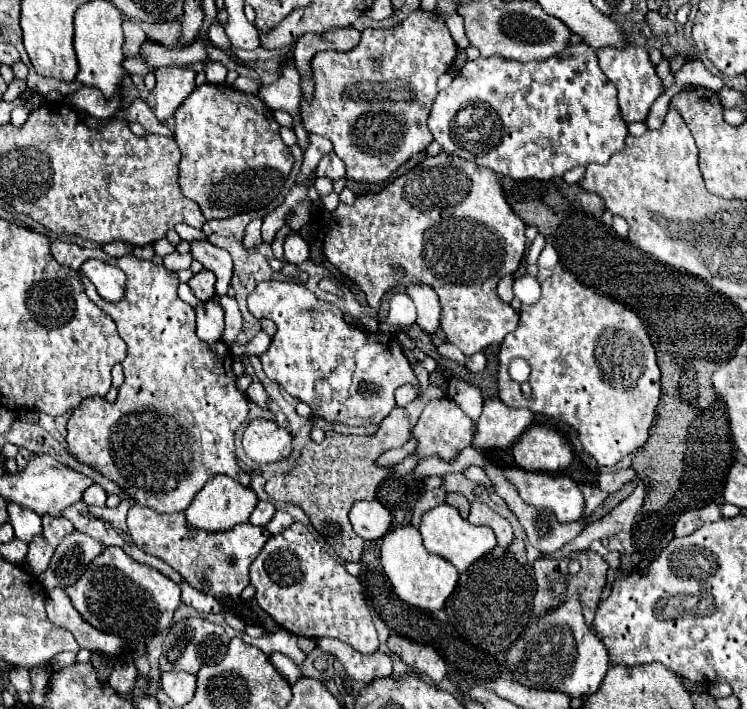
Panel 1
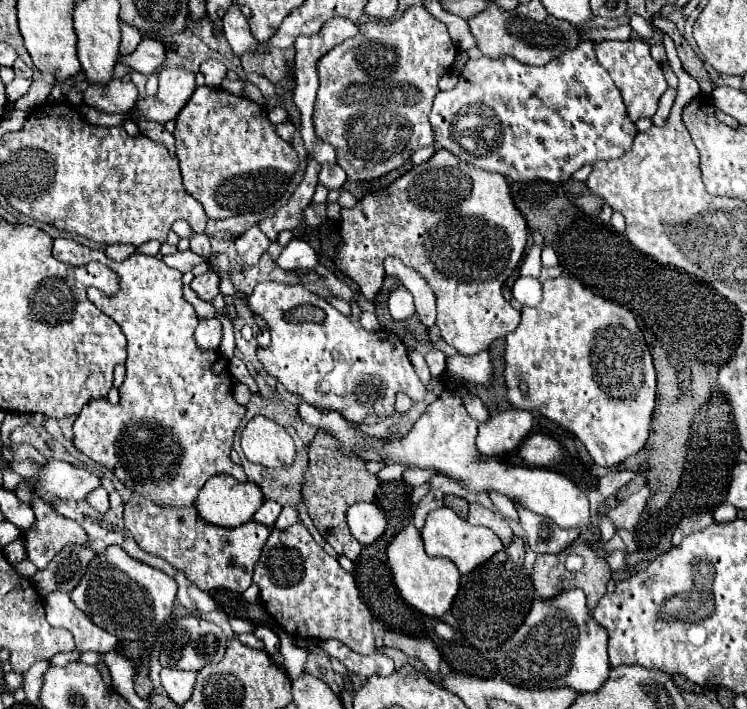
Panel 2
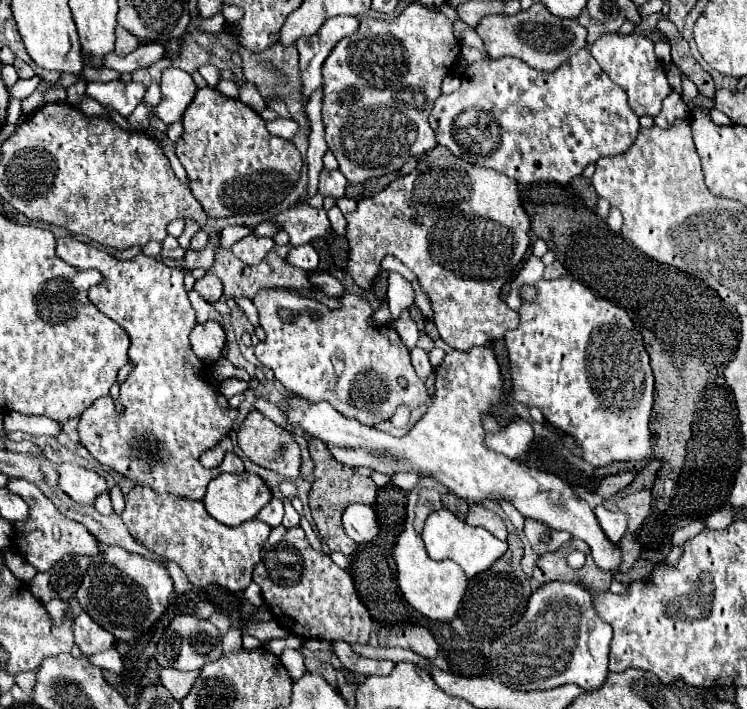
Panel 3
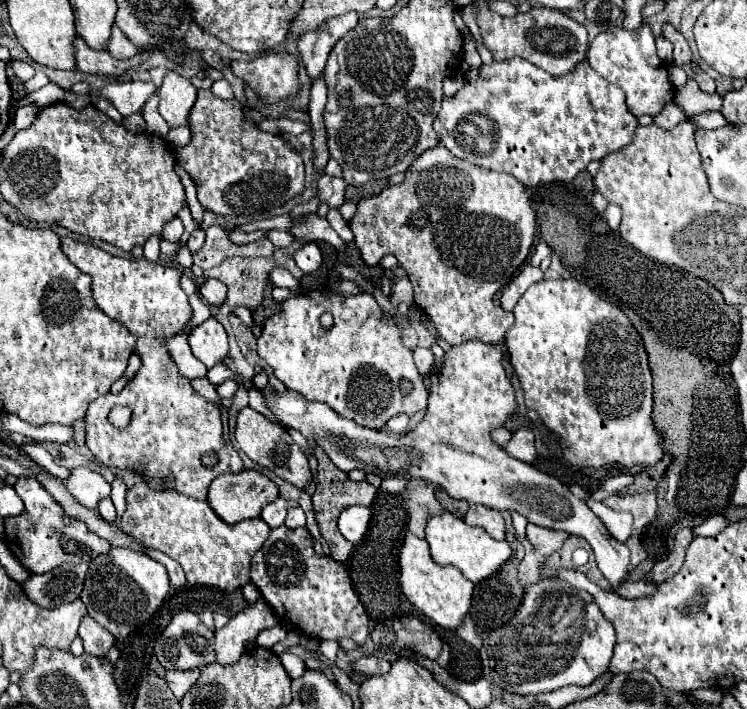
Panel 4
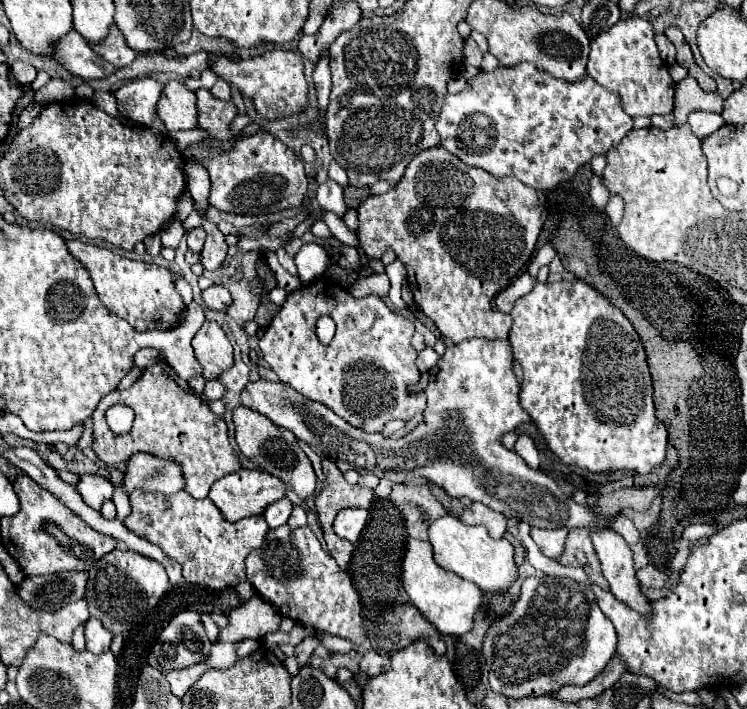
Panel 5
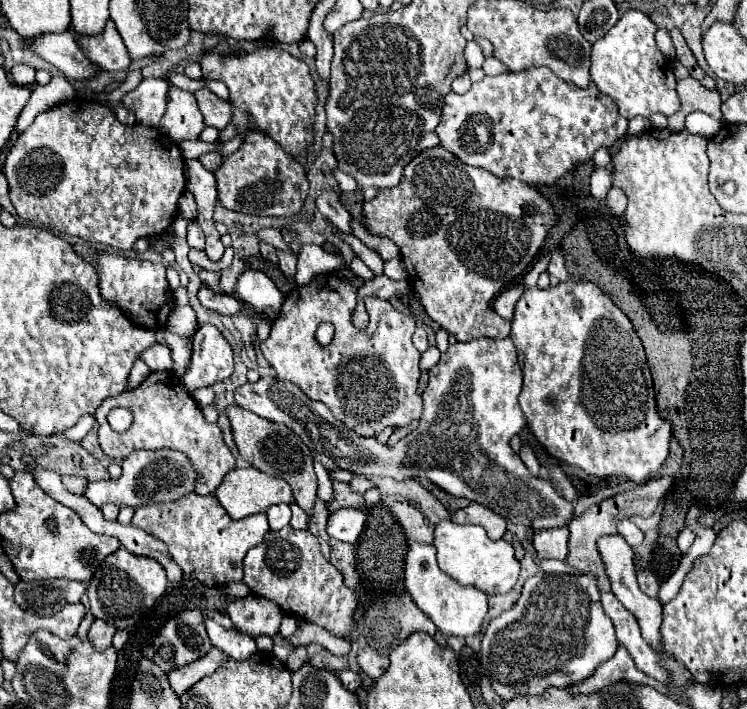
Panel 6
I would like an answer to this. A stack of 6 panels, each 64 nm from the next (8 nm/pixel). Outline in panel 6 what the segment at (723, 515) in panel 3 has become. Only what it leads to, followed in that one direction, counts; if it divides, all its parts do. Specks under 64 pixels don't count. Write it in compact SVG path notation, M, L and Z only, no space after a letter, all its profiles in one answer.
M684 528L684 530L680 532L680 536L678 536L678 548L680 548L682 554L692 546L694 538L696 538L696 532L694 532L692 528Z

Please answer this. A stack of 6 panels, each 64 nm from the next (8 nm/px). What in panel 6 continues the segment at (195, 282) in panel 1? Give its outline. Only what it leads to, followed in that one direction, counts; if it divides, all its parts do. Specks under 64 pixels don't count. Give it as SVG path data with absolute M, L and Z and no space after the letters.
M200 288L200 302L204 307L218 312L218 314L226 314L226 316L234 316L236 312L240 312L240 302L236 302L236 298L224 294L224 292L212 292L208 288Z

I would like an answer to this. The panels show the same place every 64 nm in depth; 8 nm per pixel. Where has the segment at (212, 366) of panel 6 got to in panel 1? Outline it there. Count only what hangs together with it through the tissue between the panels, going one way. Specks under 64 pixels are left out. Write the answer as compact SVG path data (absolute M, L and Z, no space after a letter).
M216 298L200 304L196 310L196 322L198 322L198 336L204 342L216 342L222 338L224 330L224 308Z

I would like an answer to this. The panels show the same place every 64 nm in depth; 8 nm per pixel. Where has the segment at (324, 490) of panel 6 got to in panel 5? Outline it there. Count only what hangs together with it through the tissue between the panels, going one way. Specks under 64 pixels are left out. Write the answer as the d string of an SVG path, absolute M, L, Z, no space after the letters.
M298 440L298 444L300 444L300 448L306 452L306 456L310 458L310 462L312 462L312 466L314 466L314 470L316 470L316 476L318 476L318 482L322 484L324 482L324 474L322 474L322 468L320 468L320 462L322 462L322 458L306 444L306 442L302 442L302 440Z

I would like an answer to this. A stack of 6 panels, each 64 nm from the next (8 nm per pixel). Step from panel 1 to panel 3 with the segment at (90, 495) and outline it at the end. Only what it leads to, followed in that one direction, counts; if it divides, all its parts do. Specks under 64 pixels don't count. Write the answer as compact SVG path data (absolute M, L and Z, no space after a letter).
M108 492L96 496L96 500L94 500L94 508L96 508L100 514L112 514L112 512L114 512L114 510L112 510L112 504L110 504L110 496L108 496Z

